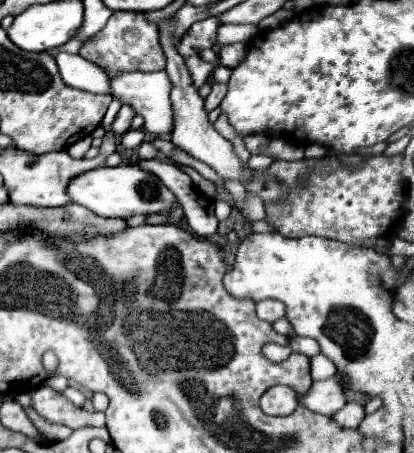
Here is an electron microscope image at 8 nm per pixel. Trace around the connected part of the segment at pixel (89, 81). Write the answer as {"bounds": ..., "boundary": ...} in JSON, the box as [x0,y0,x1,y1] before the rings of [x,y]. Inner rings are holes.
{"bounds":[55,52,109,94],"boundary":[[[59,52],[55,56],[61,78],[65,84],[79,88],[79,90],[87,90],[87,92],[95,92],[95,94],[107,94],[109,92],[109,80],[107,76],[89,60],[77,56],[77,54],[67,54],[67,52]]]}

